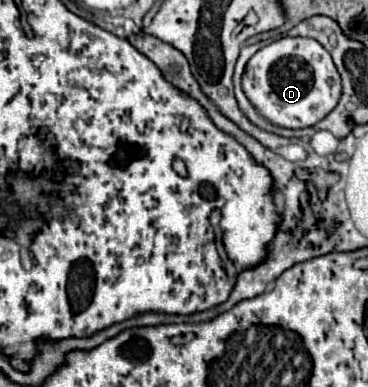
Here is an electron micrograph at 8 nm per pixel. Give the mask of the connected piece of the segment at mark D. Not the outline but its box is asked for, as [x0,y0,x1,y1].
[242,37,342,129]

